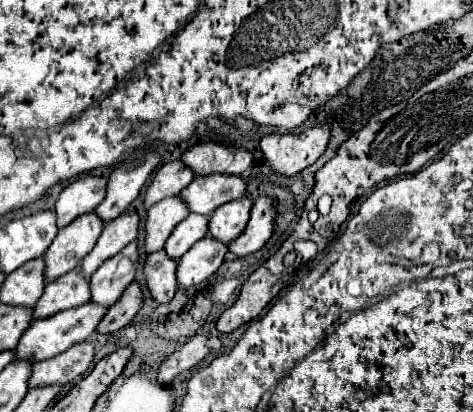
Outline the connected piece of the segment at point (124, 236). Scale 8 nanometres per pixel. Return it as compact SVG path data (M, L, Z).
M130 211L108 221L104 225L104 231L102 231L96 247L92 249L92 253L88 253L82 259L80 267L82 267L84 275L90 277L106 259L110 259L120 249L124 249L130 241L134 241L138 237L138 225L140 225L138 213L130 213Z

